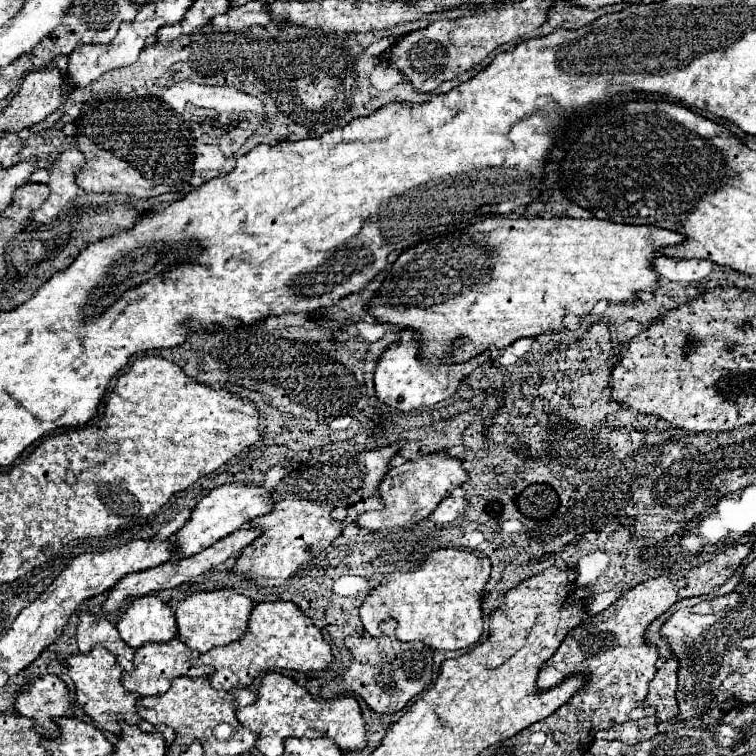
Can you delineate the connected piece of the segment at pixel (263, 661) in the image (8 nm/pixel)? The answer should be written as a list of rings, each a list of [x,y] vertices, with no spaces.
[[[275,601],[257,603],[249,615],[245,635],[225,647],[217,647],[209,653],[199,655],[199,661],[215,669],[215,673],[207,677],[213,689],[231,691],[233,687],[249,687],[253,679],[261,677],[265,671],[325,669],[333,661],[333,655],[321,631],[313,625],[313,621],[307,615],[301,613],[299,605],[289,601]]]

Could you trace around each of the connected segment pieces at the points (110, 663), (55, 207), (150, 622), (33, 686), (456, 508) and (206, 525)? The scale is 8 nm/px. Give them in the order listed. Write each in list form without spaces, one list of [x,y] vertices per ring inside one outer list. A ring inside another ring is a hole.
[[[95,645],[89,653],[77,653],[77,655],[67,657],[67,665],[69,665],[69,675],[73,679],[73,685],[75,685],[75,701],[101,729],[107,729],[113,735],[119,735],[121,729],[119,729],[117,717],[121,717],[127,723],[137,725],[141,731],[147,731],[147,733],[155,733],[155,727],[165,727],[165,725],[151,725],[145,719],[137,717],[135,703],[139,701],[139,697],[137,693],[123,689],[121,669],[117,667],[115,655],[107,651],[103,645]]]
[[[67,149],[59,155],[59,159],[49,167],[49,197],[45,203],[31,213],[31,219],[39,223],[53,221],[63,209],[67,209],[77,195],[79,187],[75,183],[77,169],[85,163],[85,157],[77,149]]]
[[[145,595],[131,601],[127,611],[119,617],[117,629],[123,641],[133,649],[149,641],[165,643],[177,637],[175,613],[157,595]]]
[[[41,675],[29,679],[21,693],[13,701],[17,713],[35,721],[35,729],[41,735],[57,737],[57,717],[73,715],[69,703],[69,689],[57,675]]]
[[[447,497],[443,499],[437,509],[429,515],[431,521],[439,521],[439,523],[451,523],[455,517],[459,517],[465,509],[465,499],[463,497]]]
[[[229,483],[229,485],[221,485],[221,487],[213,489],[207,497],[203,497],[195,505],[195,509],[191,513],[191,519],[175,535],[177,557],[189,557],[189,555],[201,553],[203,549],[207,549],[215,541],[219,541],[225,535],[241,529],[243,525],[247,525],[255,517],[261,517],[261,515],[269,513],[273,509],[271,495],[273,495],[273,491],[269,491],[261,485],[251,485],[251,483],[247,483],[247,485]]]

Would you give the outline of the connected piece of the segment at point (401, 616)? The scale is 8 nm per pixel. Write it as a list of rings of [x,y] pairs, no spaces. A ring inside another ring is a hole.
[[[435,549],[431,551],[423,565],[415,569],[395,569],[387,575],[375,589],[369,591],[365,601],[359,607],[359,617],[369,635],[381,635],[379,623],[385,617],[393,617],[399,623],[399,639],[401,641],[423,641],[431,649],[467,649],[475,645],[483,631],[483,615],[481,615],[481,591],[489,579],[491,563],[485,553],[467,553],[461,549]]]

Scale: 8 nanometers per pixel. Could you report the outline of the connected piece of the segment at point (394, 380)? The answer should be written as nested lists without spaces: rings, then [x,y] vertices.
[[[411,339],[407,343],[395,343],[391,345],[377,361],[375,369],[375,393],[379,399],[383,399],[389,407],[401,409],[401,411],[413,411],[421,407],[431,407],[451,395],[455,395],[459,383],[475,371],[483,361],[489,359],[489,353],[481,353],[473,357],[467,363],[459,365],[443,365],[443,363],[427,363],[417,357],[419,341]]]

